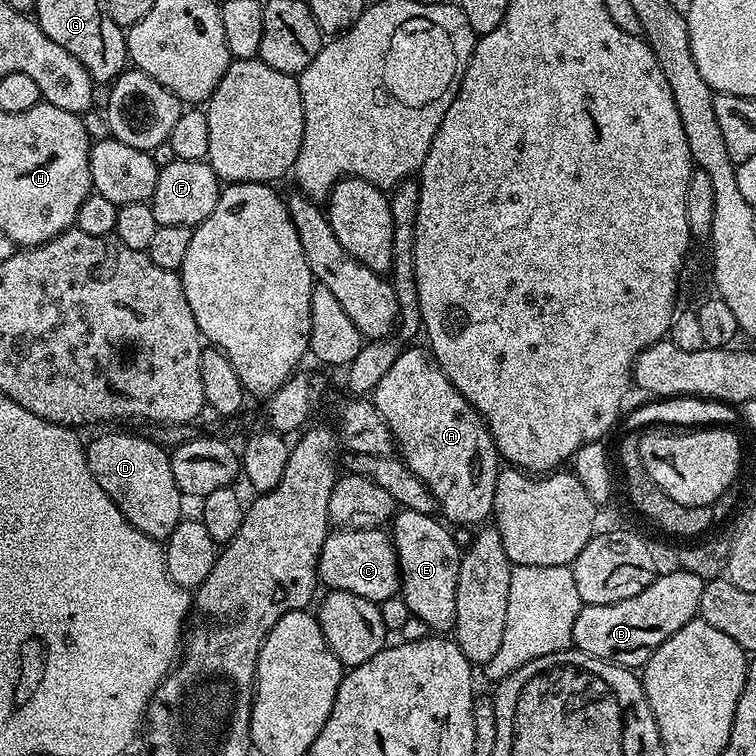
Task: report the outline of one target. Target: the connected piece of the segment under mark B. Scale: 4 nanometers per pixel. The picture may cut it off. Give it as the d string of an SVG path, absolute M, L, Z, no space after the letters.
M675 571L665 576L657 575L641 593L624 601L610 605L583 605L578 618L574 618L572 642L575 651L633 670L647 664L660 643L697 619L700 610L705 580L698 574Z

